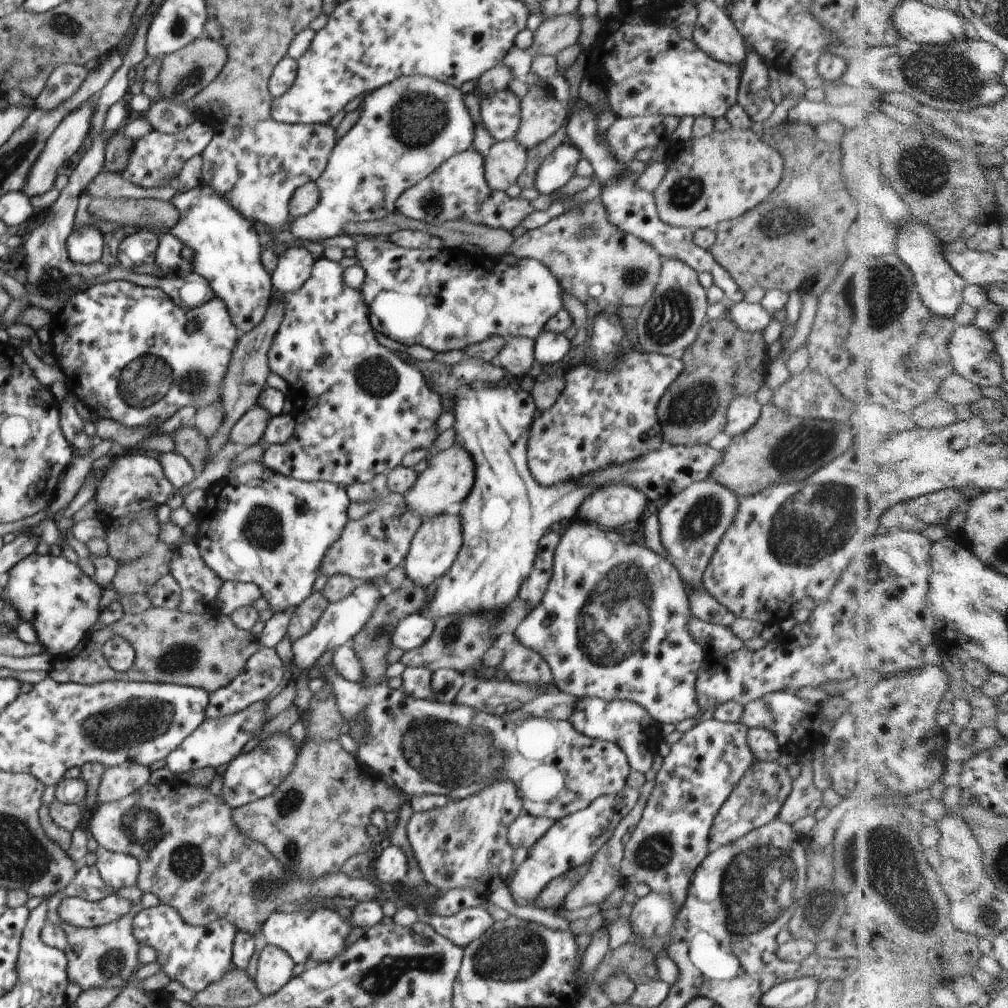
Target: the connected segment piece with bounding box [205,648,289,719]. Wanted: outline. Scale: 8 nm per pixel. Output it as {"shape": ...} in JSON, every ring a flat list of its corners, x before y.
{"shape":[[273,648,258,649,252,655,244,670,226,686,209,693,209,703,205,710,206,719,227,717,244,710,247,706,258,701,269,700,287,681,289,674,280,656]]}

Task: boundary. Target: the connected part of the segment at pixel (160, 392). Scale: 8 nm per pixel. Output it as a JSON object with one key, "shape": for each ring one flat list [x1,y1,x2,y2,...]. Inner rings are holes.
{"shape":[[113,280,98,284,93,288,79,293,69,300,63,310,51,317,49,323,51,331,52,347,54,348,54,362,65,374,65,384,68,391,72,391,88,409,92,410,100,418,110,418,127,426,128,428,140,428,140,426,157,426,166,422,176,411,184,406,193,405,197,409,208,406,221,400,221,384,227,375,231,364,234,347,240,336,240,330,234,326,228,309,221,298,214,297,210,302,198,308,182,308,174,304,172,299,162,291,154,287,143,287,128,280],[188,322,196,322,196,330,192,333,186,331]]}

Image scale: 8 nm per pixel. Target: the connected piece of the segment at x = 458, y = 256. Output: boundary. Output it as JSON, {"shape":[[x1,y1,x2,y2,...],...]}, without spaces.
{"shape":[[366,237,355,246,358,264,364,269,361,293,369,308,372,328,384,336,410,346,420,344,435,353,465,350,490,337,530,337,535,339,547,322,563,307,559,280,536,259,512,264,488,254,465,253,454,247,405,249,388,238]]}

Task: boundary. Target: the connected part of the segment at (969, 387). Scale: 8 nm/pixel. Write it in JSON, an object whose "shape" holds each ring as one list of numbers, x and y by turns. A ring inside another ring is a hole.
{"shape":[[958,371,948,378,937,396,958,406,980,402,984,399,984,390,969,378,962,376]]}

